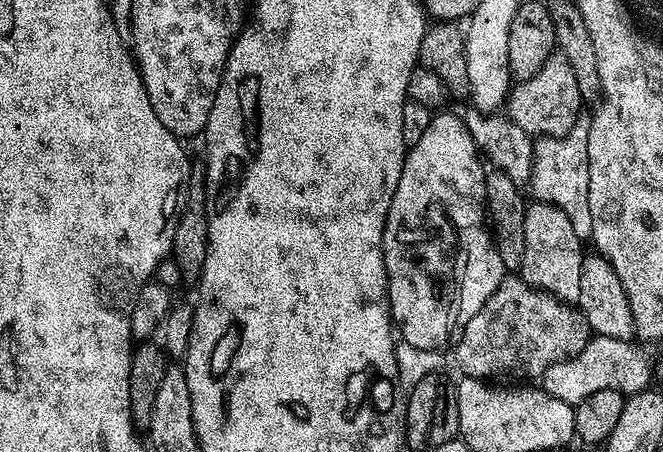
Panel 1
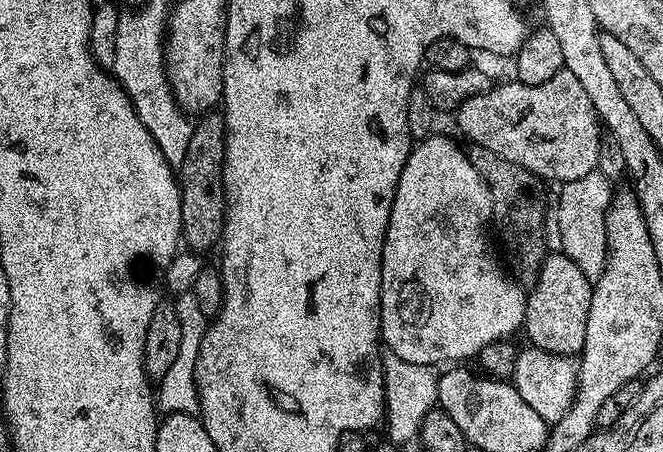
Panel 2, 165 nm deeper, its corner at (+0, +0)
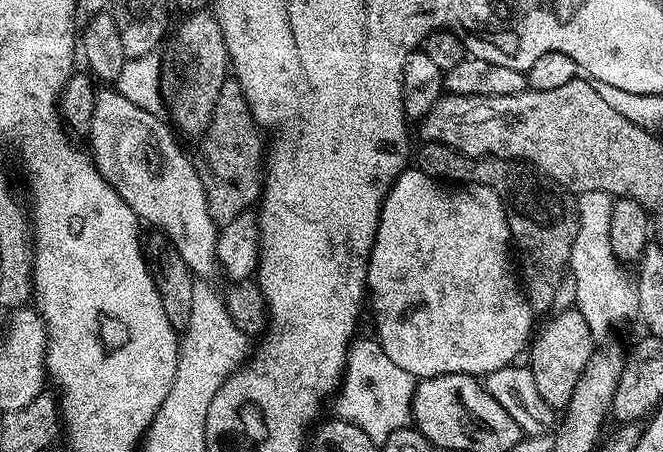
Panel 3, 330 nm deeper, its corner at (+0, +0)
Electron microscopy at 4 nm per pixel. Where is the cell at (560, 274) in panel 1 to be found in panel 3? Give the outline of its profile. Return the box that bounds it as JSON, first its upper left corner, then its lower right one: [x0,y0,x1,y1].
[530,310,594,410]

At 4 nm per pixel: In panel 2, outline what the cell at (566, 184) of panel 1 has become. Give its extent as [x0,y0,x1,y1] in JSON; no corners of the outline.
[556,171,612,280]

